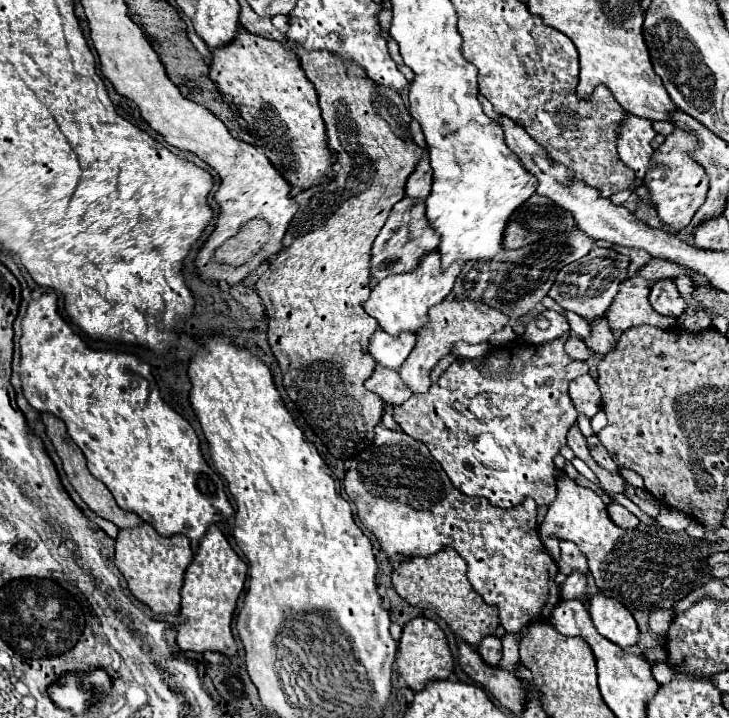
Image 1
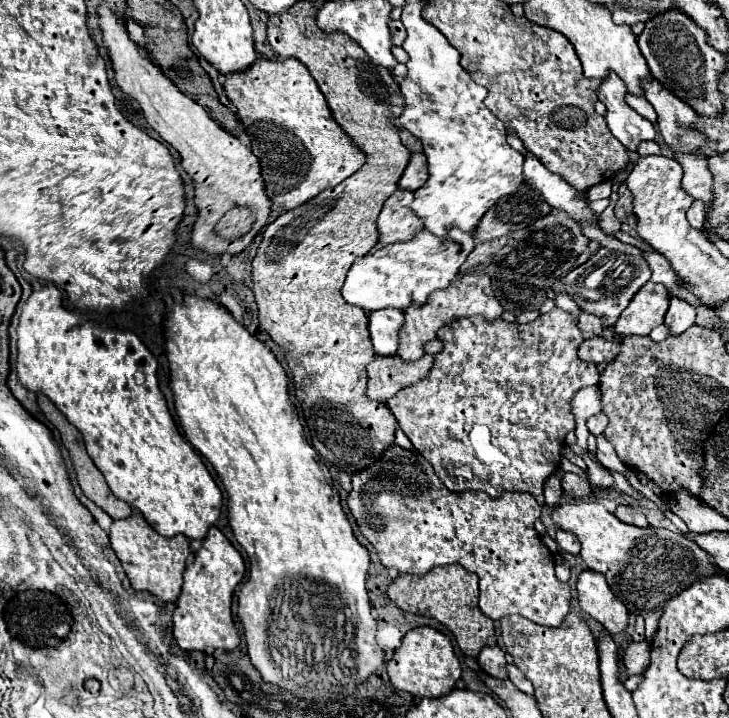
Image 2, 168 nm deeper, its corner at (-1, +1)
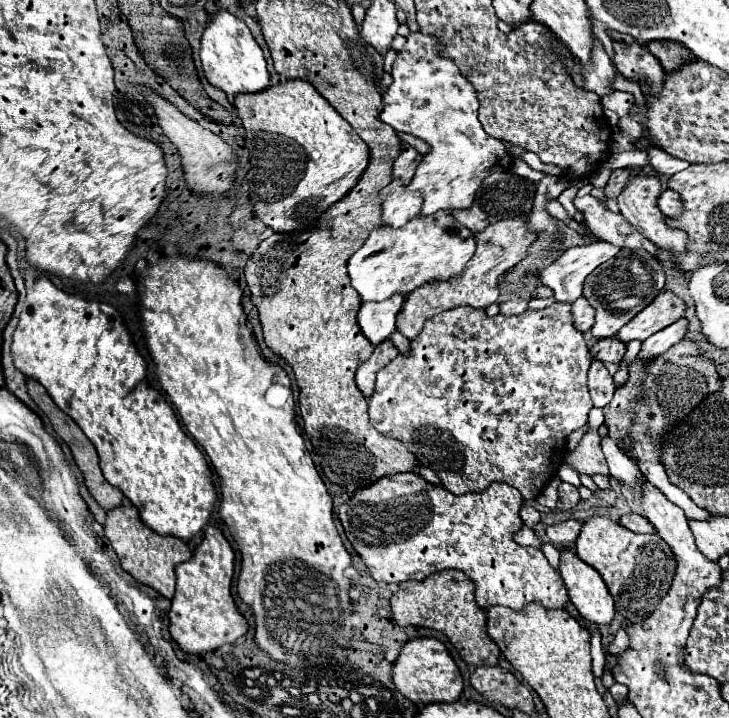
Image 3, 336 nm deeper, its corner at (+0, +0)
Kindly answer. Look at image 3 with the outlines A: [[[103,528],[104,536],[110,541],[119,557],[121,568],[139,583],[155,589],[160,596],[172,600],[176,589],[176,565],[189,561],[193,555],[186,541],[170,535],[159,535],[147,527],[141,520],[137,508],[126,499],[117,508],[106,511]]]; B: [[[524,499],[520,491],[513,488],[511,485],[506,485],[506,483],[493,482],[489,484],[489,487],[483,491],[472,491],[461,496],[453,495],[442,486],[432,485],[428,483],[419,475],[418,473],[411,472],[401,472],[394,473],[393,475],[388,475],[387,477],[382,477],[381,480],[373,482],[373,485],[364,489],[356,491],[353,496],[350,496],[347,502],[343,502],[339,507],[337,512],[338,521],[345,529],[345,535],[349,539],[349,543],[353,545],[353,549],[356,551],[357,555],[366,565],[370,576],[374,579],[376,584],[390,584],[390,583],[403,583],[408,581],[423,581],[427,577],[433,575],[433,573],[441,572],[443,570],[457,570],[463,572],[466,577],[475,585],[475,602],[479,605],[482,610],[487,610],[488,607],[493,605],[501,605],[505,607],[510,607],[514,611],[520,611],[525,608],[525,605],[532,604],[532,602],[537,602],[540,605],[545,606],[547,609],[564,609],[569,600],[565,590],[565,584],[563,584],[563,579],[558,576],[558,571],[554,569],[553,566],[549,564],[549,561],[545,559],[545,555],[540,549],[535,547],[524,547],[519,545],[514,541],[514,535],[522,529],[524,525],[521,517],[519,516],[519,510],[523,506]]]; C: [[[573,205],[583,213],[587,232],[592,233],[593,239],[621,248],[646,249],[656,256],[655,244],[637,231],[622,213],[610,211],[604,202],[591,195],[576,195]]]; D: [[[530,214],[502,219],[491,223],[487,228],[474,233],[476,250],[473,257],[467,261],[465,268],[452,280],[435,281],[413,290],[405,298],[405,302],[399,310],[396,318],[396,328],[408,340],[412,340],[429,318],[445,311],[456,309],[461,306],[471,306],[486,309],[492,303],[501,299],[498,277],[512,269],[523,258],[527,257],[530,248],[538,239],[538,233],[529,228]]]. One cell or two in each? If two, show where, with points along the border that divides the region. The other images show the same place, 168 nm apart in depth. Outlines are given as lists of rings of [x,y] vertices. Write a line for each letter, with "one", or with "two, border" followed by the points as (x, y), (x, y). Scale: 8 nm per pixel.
A: one
B: one
C: one
D: one

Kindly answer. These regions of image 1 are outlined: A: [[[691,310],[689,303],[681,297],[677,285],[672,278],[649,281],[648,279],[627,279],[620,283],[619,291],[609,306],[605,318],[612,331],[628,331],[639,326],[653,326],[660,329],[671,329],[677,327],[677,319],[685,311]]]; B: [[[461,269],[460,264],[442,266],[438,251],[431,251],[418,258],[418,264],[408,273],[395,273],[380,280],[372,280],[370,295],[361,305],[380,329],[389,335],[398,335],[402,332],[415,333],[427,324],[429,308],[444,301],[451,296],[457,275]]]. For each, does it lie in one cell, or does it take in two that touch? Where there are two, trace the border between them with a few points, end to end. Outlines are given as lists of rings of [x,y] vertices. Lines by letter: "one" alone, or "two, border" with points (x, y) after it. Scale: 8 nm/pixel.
A: two, border (652, 282), (648, 294), (650, 304), (662, 315), (676, 319)
B: one

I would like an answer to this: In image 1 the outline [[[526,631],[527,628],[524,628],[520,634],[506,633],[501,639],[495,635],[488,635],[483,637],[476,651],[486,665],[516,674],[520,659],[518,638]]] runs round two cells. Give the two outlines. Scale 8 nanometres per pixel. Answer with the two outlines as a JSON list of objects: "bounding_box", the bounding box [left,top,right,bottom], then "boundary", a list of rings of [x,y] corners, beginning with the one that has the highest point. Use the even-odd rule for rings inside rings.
[{"bounding_box":[498,628,527,674],"boundary":[[[527,628],[520,631],[520,634],[506,633],[502,641],[502,656],[499,661],[498,668],[508,671],[508,673],[516,674],[519,664],[519,644],[518,638],[521,638],[525,634]]]},{"bounding_box":[476,635,502,668],"boundary":[[[488,635],[483,637],[481,644],[476,647],[476,651],[486,665],[498,668],[502,656],[502,641],[495,635]]]}]

